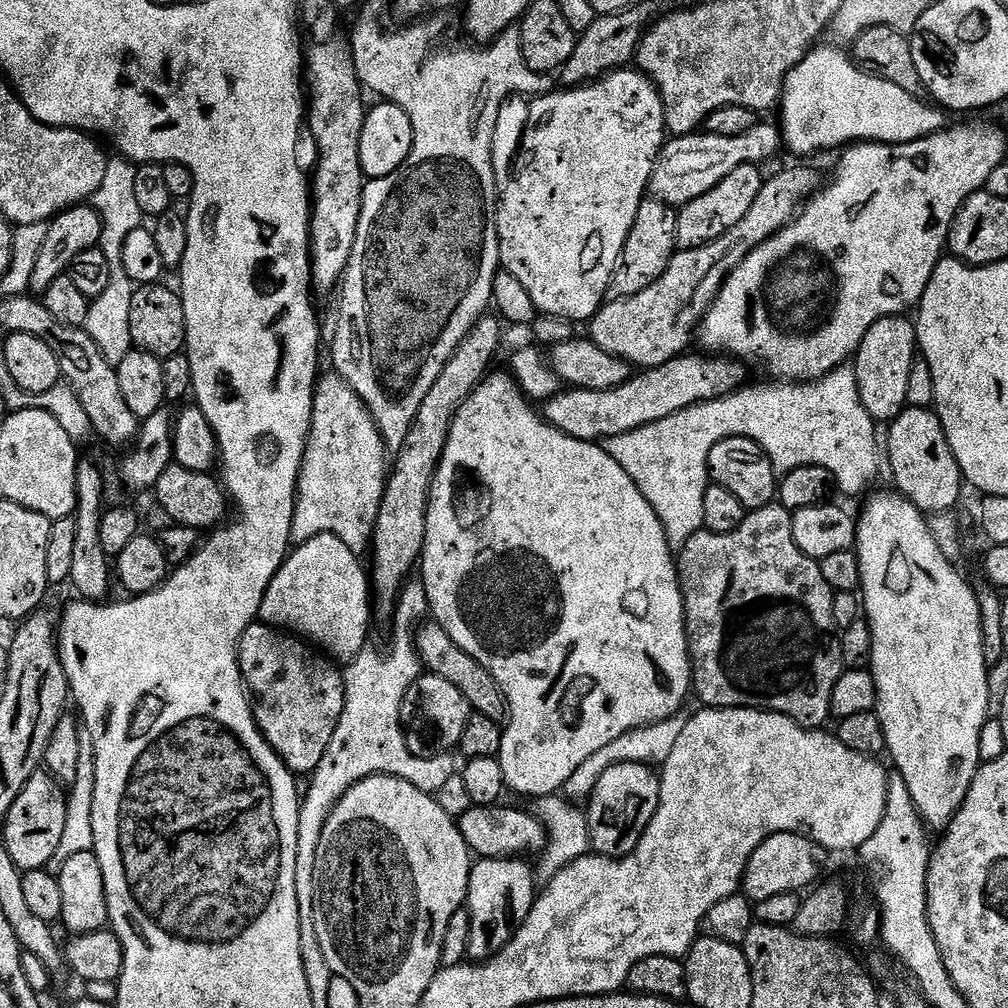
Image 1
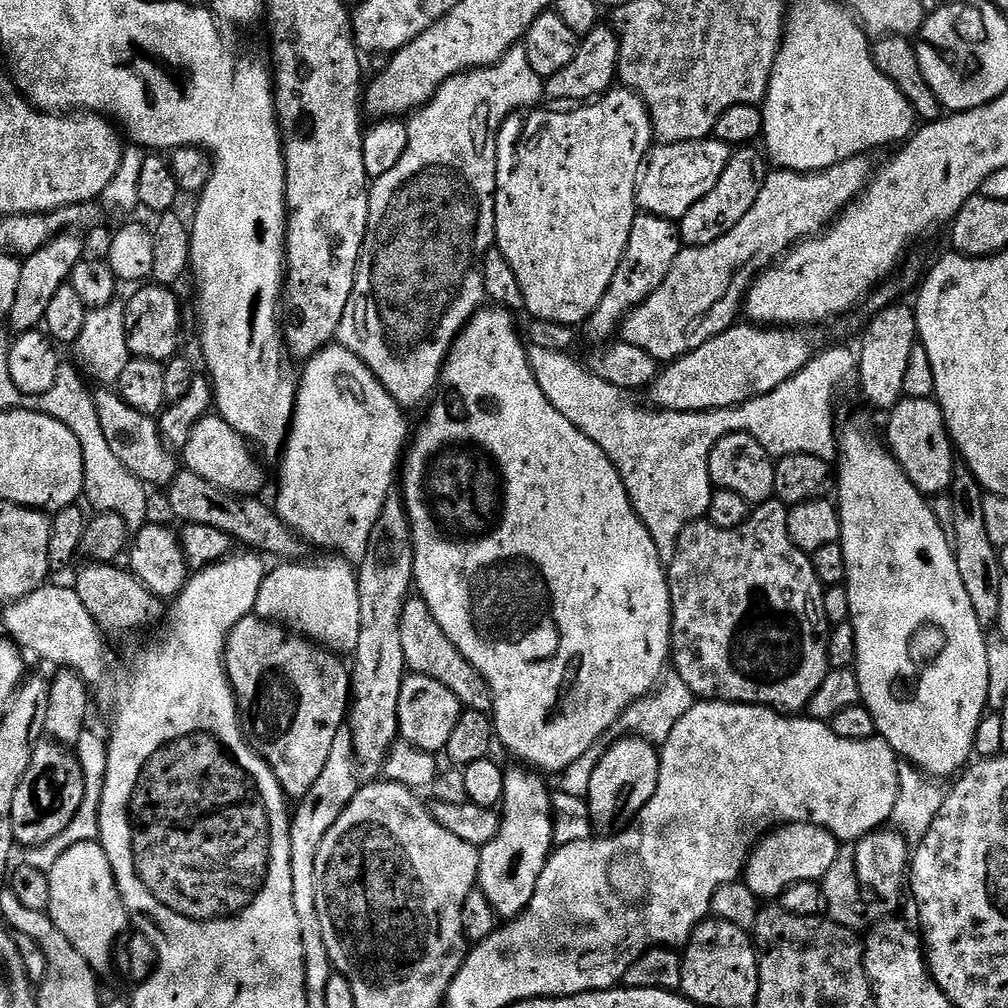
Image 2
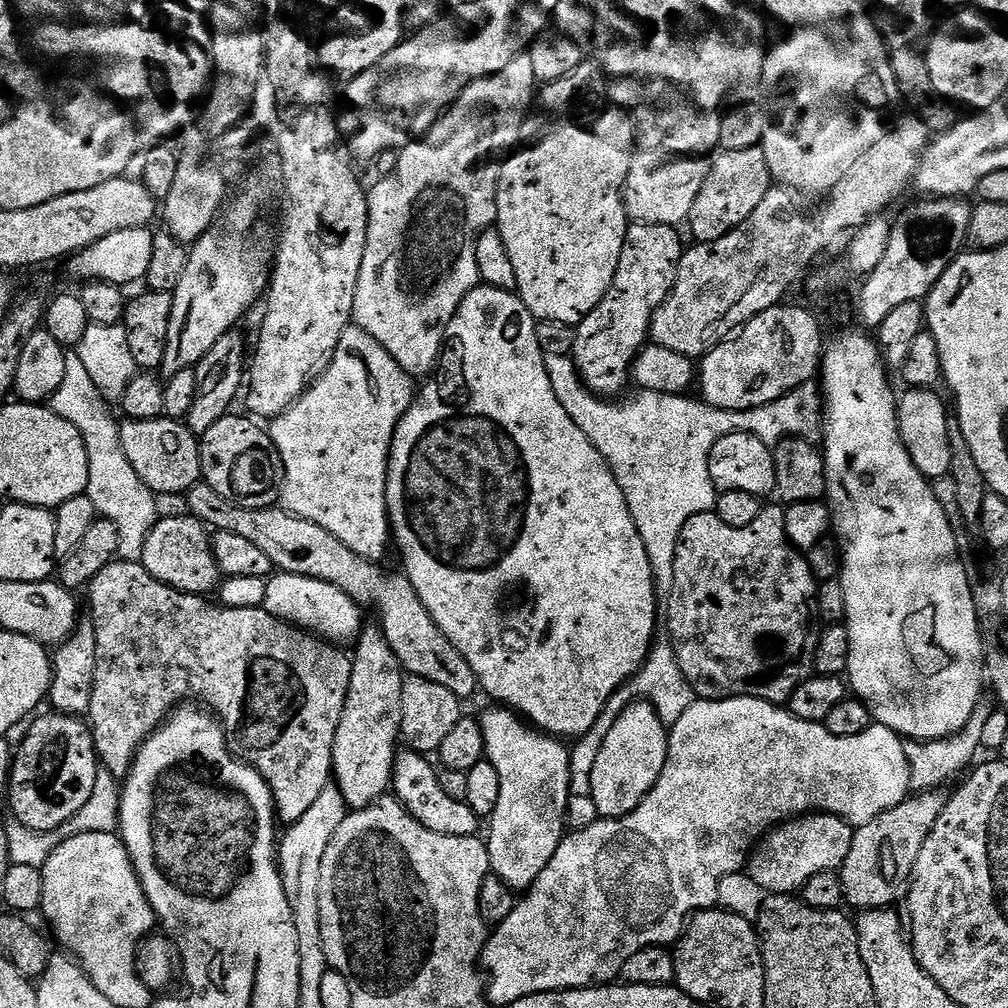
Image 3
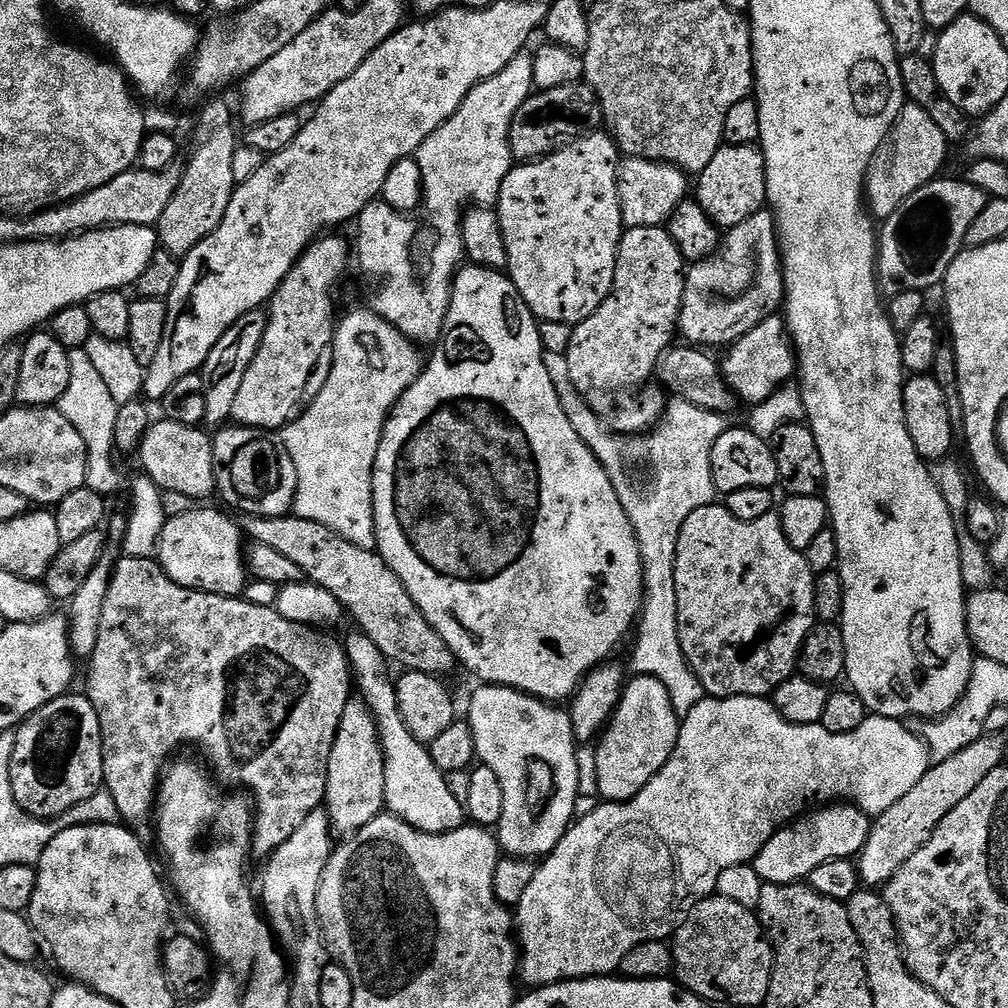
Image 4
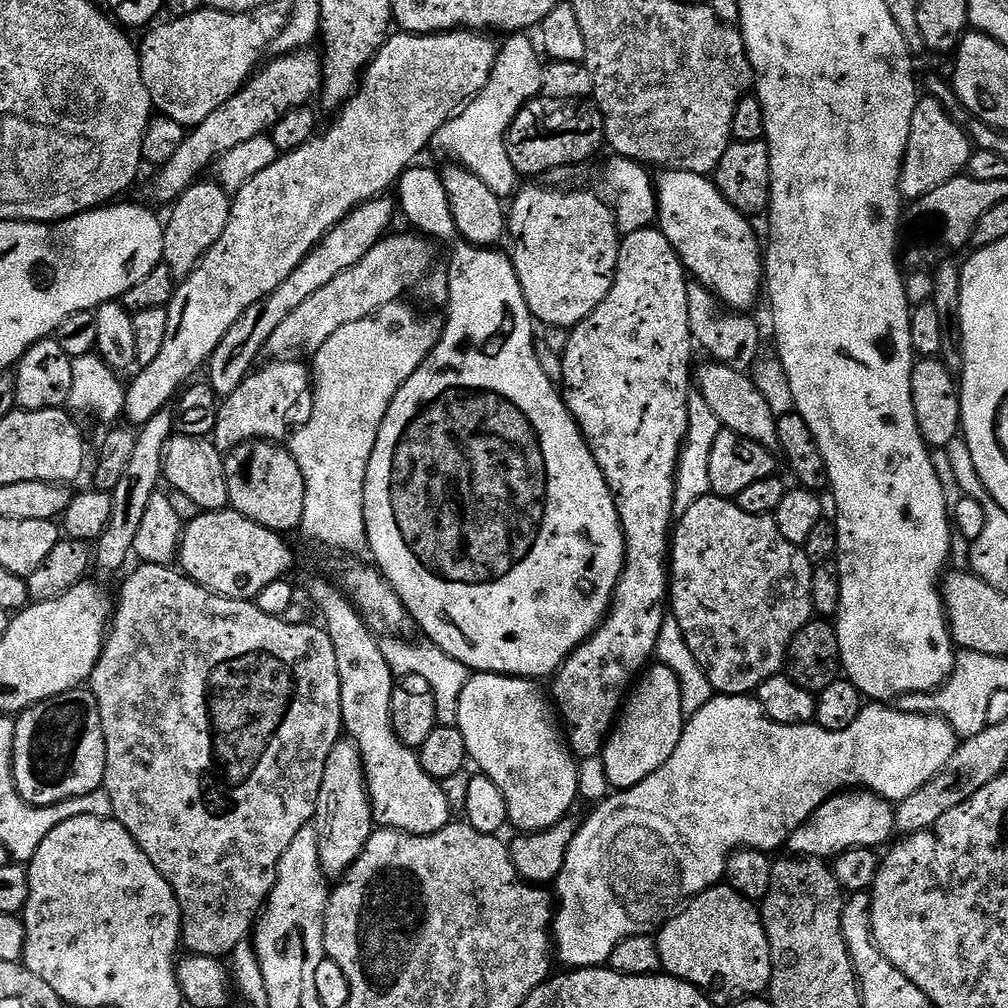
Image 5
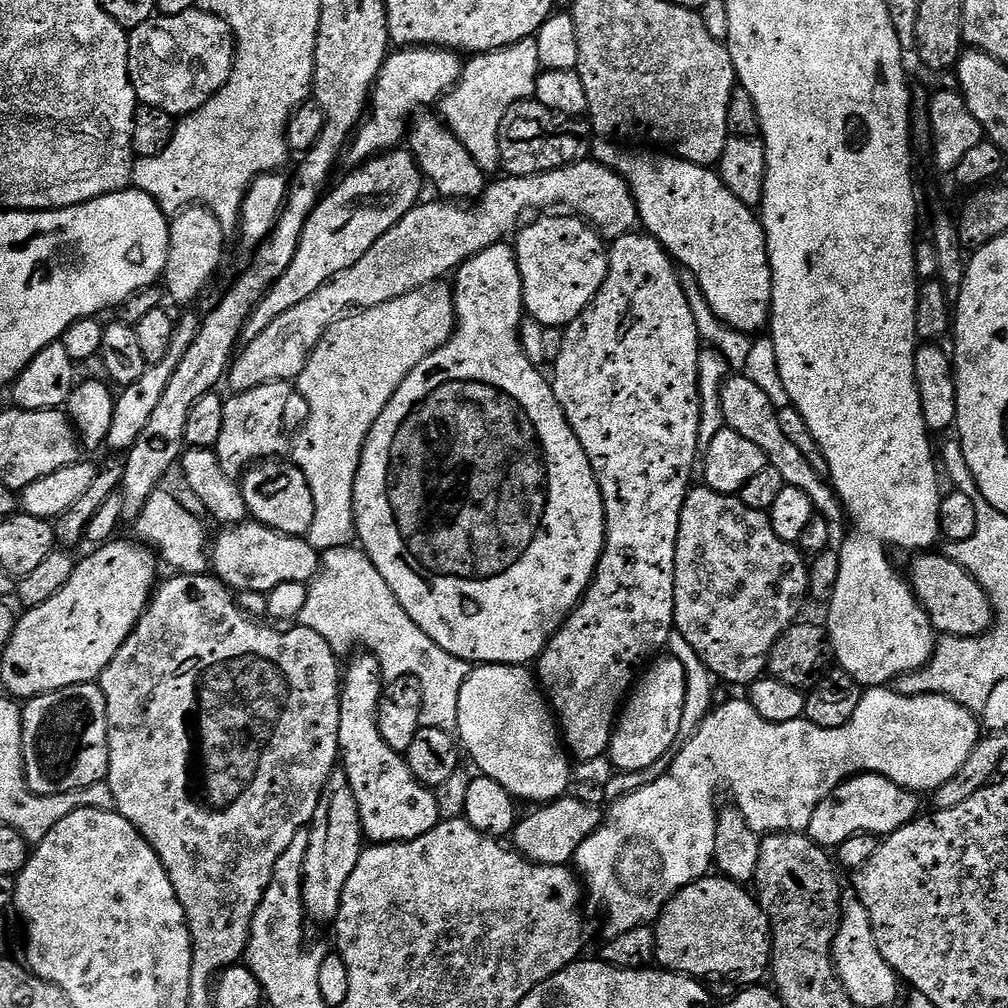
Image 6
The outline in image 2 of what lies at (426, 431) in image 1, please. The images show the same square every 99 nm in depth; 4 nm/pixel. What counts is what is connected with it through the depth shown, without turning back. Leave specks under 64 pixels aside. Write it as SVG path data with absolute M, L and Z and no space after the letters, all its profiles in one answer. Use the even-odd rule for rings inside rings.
M390 494L386 498L382 514L378 514L378 523L374 525L366 558L359 561L356 581L362 630L358 630L358 646L354 653L356 668L354 664L350 672L350 731L357 761L361 765L380 766L389 759L391 752L388 751L400 735L398 696L402 694L406 675L402 654L402 610L414 588L412 526L403 495Z

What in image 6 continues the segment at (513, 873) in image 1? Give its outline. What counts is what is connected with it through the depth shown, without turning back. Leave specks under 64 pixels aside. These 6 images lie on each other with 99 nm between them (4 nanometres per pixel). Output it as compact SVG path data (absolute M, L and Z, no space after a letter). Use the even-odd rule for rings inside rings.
M481 664L473 667L468 673L466 682L462 686L462 694L458 698L458 722L456 727L458 729L458 740L462 745L463 751L469 752L472 755L472 760L477 764L479 775L489 776L494 778L494 782L498 782L498 786L502 786L511 794L517 801L533 800L533 805L539 806L541 804L548 804L551 800L559 800L561 796L569 791L569 782L573 779L574 768L573 765L568 765L570 761L569 753L566 751L566 745L562 739L562 733L558 727L558 721L549 705L547 696L544 695L537 677L528 673L527 667L518 664Z

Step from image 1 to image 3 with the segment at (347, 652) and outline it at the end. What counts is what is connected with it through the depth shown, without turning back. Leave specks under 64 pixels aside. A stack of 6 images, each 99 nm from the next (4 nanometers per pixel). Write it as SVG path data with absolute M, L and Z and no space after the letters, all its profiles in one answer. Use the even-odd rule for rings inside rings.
M280 572L267 581L262 607L285 624L303 628L313 636L337 646L344 646L347 640L355 641L362 627L360 605L355 604L346 594L342 594L338 586L325 580L295 576L289 572Z

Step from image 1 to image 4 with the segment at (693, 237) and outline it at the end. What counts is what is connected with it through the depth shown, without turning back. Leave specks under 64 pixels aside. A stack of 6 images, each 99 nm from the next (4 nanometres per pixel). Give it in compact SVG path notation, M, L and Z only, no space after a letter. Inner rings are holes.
M724 144L710 158L710 166L698 174L694 184L694 200L702 211L712 219L717 229L727 230L746 222L754 213L761 211L767 205L766 162L764 153L757 145L730 146Z

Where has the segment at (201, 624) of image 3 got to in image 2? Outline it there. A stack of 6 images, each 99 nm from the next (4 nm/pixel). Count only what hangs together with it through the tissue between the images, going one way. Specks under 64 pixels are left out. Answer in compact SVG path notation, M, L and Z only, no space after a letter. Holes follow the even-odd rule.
M85 563L85 568L76 576L74 587L82 606L90 610L94 622L105 634L124 632L127 628L144 628L165 619L166 604L161 597L153 596L148 587L127 567L116 564ZM255 614L242 618L242 622L238 622L238 626L234 626L234 630L228 635L222 651L224 653L224 669L228 671L228 681L232 683L232 693L236 695L236 709L240 712L240 727L244 730L248 745L272 768L285 797L292 802L303 800L306 794L310 794L310 786L314 786L314 782L318 782L318 778L326 766L326 758L330 758L330 750L334 750L334 738L338 738L338 734L345 727L346 717L350 712L352 690L349 665L344 665L340 661L343 659L337 653L329 652L323 646L317 646L308 637L299 635L273 621L261 620Z

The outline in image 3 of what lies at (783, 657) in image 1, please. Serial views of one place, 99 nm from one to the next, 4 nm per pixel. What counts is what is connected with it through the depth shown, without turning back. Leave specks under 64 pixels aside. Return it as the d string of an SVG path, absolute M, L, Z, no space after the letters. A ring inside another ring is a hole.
M772 502L769 508L768 505L761 507L758 518L754 518L750 526L741 528L726 526L726 522L722 522L722 518L718 518L715 511L703 512L690 518L690 522L682 526L682 534L678 534L678 550L674 550L674 586L666 597L669 632L667 635L674 646L678 666L682 674L686 674L686 682L690 682L697 697L702 700L729 700L735 696L749 696L771 704L787 705L794 690L798 690L798 686L802 686L802 682L814 672L812 663L818 635L817 587L818 582L810 570L805 553L795 548L788 540L784 508L779 503Z

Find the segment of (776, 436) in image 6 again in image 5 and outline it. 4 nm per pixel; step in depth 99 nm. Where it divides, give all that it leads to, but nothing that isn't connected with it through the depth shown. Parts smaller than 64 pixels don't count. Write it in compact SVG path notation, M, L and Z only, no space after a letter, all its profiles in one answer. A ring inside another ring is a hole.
M707 362L699 365L694 376L694 384L698 389L698 395L706 398L706 406L714 410L714 414L720 419L721 425L727 431L734 434L742 434L742 438L750 438L758 442L766 449L772 450L777 447L776 418L777 409L772 409L770 401L764 397L764 392L751 380L748 372L739 372L730 365Z

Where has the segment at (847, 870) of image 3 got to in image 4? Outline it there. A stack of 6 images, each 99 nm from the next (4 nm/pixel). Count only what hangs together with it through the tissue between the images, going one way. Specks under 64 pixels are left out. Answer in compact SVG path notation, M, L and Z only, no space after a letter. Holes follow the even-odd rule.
M985 734L978 738L978 742L970 742L970 746L950 758L935 761L928 772L922 774L922 782L918 782L914 790L898 798L890 810L872 820L868 841L858 857L861 881L869 889L887 886L894 874L898 874L898 870L902 870L902 866L910 862L926 842L930 842L942 818L946 818L954 806L959 806L983 780L990 778L995 768L1005 763L1004 739L1000 734Z

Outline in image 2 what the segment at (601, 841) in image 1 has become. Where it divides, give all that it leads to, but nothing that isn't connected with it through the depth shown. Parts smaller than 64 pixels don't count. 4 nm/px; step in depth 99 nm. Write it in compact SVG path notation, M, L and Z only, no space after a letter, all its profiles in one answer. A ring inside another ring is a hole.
M639 734L612 740L590 779L587 801L593 829L600 834L623 832L654 798L659 777L660 754L651 740Z

